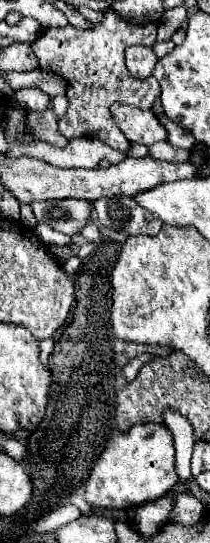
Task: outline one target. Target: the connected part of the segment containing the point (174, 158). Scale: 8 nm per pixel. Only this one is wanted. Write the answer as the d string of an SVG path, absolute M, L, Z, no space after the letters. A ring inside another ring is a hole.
M156 142L148 146L148 156L154 160L162 160L162 162L186 162L190 152L174 148L168 142Z

